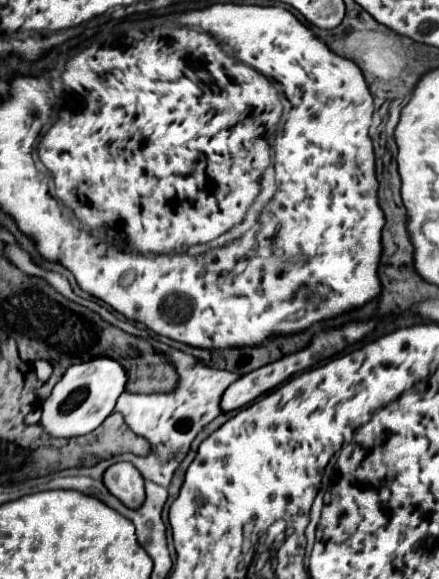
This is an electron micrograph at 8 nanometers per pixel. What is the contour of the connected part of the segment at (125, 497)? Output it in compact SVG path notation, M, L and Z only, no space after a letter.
M114 463L102 477L106 489L120 499L128 509L138 509L144 503L144 479L130 463Z

